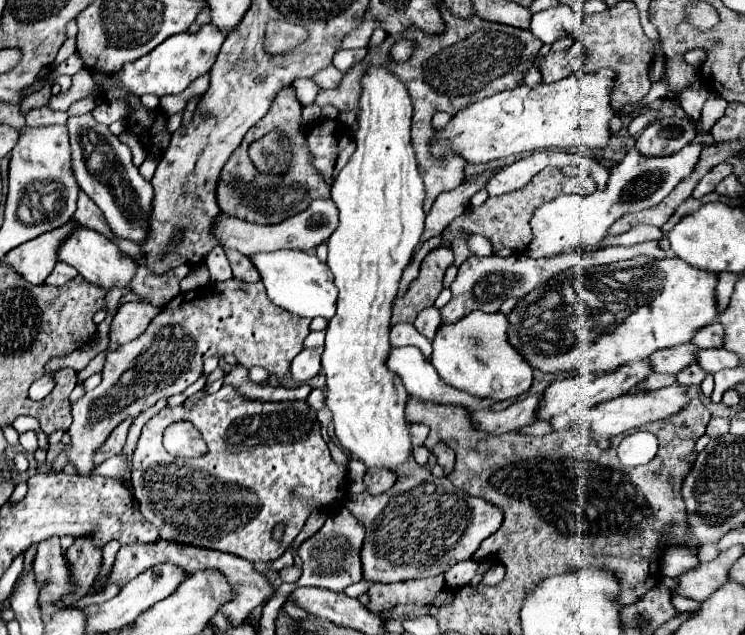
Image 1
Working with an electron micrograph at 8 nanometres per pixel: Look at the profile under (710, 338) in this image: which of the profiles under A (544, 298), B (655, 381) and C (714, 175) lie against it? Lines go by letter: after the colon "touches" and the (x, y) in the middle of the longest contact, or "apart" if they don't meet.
A: touches (701, 328)
B: apart
C: apart

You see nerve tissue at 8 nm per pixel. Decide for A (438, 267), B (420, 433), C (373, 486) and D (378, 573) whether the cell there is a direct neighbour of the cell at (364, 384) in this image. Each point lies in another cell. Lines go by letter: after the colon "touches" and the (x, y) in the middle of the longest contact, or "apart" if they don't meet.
A: touches (391, 312)
B: touches (410, 435)
C: touches (382, 469)
D: touches (402, 465)

